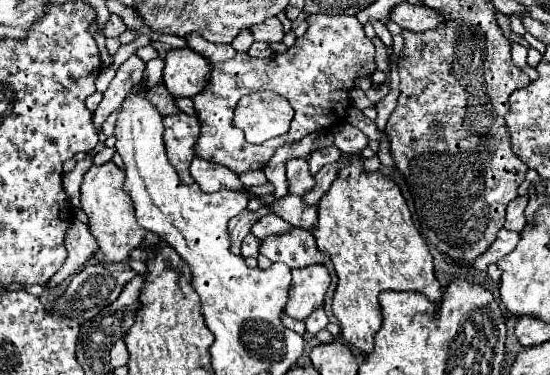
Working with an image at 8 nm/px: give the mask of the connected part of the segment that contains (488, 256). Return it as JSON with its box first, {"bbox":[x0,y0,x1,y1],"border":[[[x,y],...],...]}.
{"bbox":[459,228,519,270],"border":[[[503,228],[503,230],[499,230],[495,242],[489,246],[487,252],[483,252],[481,256],[477,256],[471,264],[459,264],[459,266],[473,266],[475,270],[487,270],[489,264],[497,262],[499,258],[503,258],[505,254],[509,254],[511,250],[515,250],[517,244],[519,244],[519,234],[517,232],[507,232]]]}

